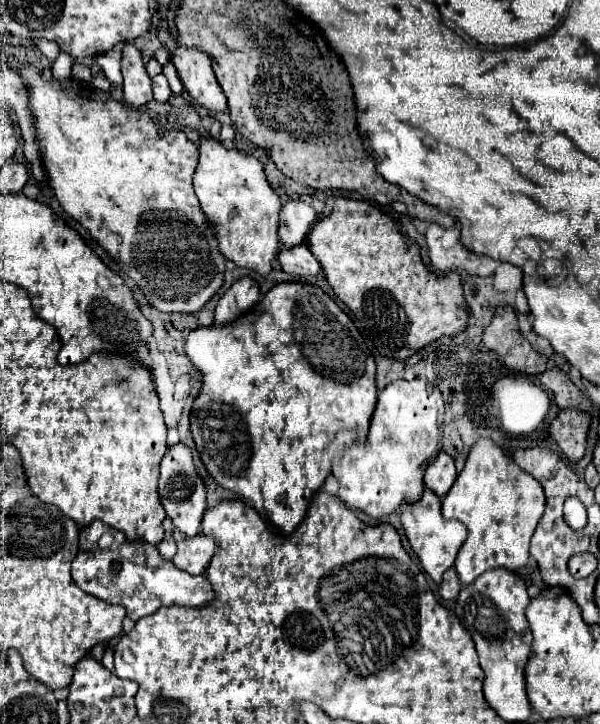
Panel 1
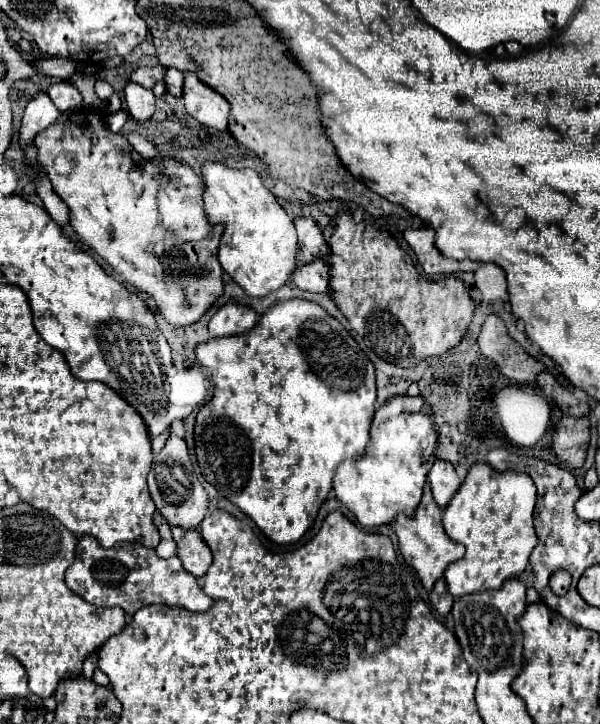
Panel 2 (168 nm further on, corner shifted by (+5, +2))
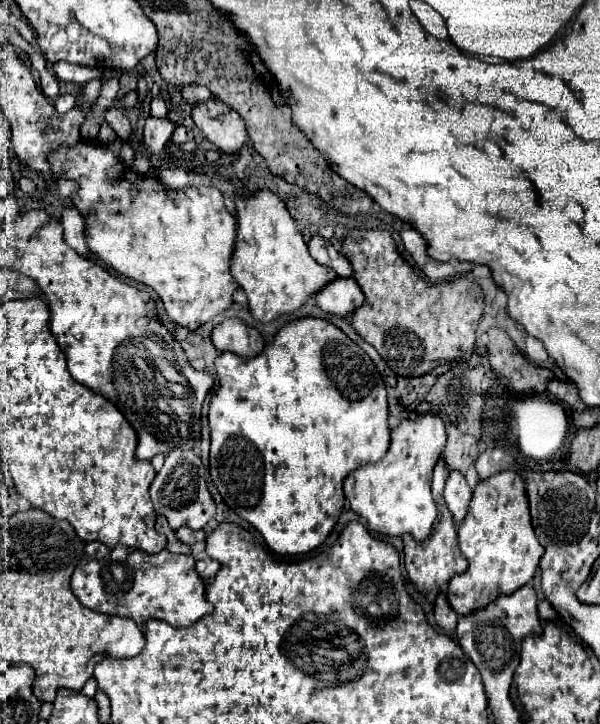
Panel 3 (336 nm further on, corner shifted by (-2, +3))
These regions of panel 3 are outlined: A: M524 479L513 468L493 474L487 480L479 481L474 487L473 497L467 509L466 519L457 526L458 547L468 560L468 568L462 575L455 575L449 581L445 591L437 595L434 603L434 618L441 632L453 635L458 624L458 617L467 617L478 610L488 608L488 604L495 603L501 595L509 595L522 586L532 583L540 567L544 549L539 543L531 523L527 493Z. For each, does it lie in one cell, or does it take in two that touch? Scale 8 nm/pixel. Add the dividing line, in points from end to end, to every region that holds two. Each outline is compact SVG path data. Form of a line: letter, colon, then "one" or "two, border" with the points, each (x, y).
A: two, border (445, 591), (448, 604), (458, 616)

